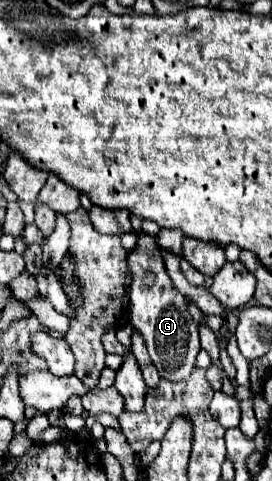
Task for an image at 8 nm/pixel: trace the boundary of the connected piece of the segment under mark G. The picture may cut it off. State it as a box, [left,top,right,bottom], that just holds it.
[127,234,201,380]

